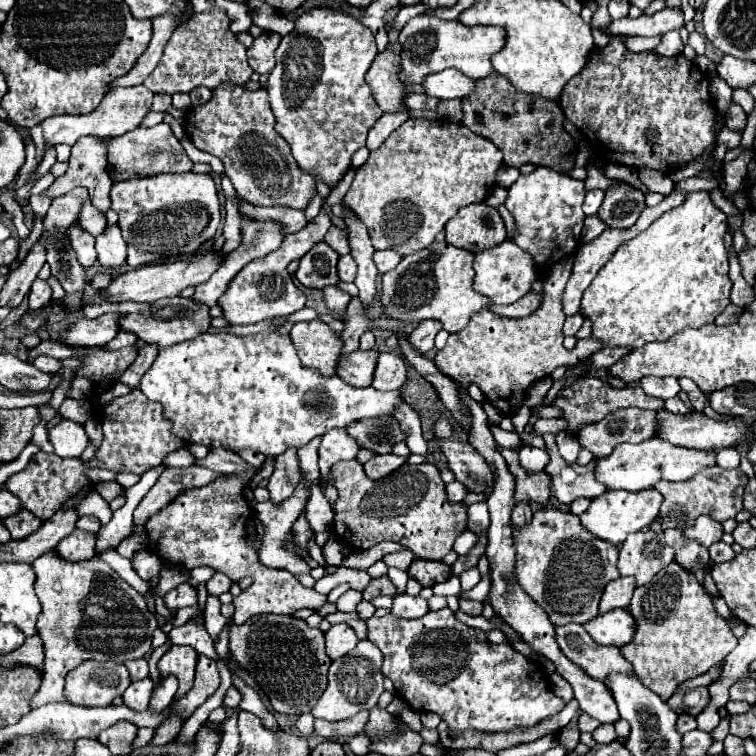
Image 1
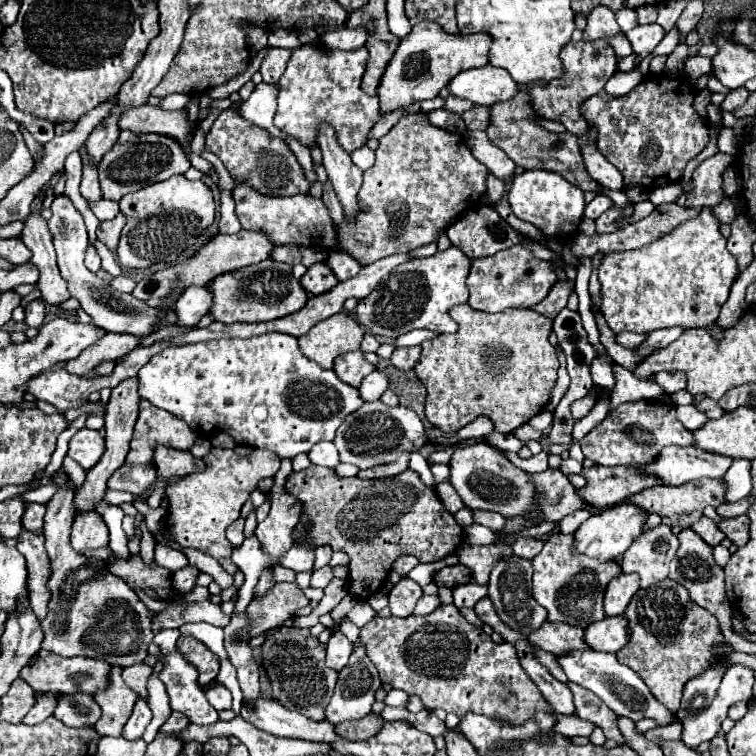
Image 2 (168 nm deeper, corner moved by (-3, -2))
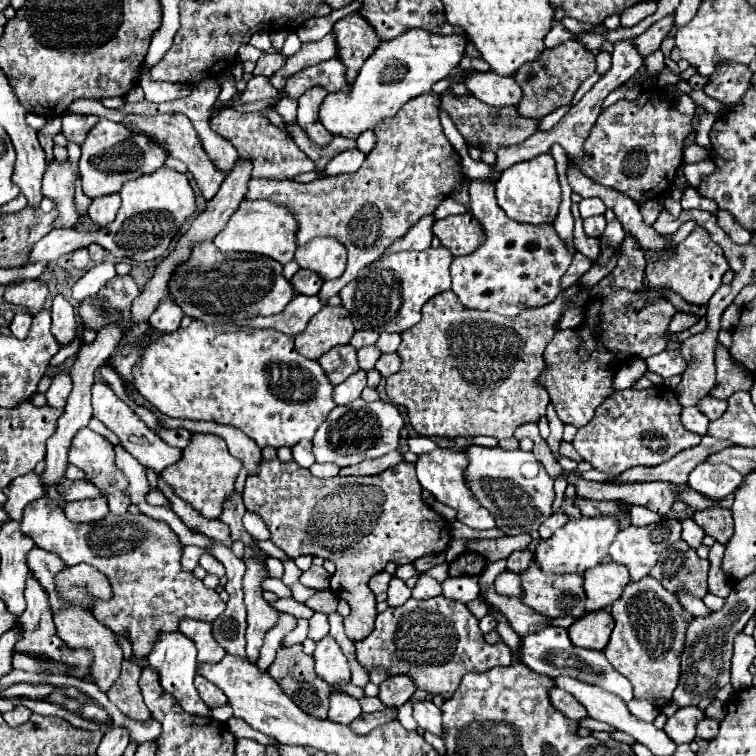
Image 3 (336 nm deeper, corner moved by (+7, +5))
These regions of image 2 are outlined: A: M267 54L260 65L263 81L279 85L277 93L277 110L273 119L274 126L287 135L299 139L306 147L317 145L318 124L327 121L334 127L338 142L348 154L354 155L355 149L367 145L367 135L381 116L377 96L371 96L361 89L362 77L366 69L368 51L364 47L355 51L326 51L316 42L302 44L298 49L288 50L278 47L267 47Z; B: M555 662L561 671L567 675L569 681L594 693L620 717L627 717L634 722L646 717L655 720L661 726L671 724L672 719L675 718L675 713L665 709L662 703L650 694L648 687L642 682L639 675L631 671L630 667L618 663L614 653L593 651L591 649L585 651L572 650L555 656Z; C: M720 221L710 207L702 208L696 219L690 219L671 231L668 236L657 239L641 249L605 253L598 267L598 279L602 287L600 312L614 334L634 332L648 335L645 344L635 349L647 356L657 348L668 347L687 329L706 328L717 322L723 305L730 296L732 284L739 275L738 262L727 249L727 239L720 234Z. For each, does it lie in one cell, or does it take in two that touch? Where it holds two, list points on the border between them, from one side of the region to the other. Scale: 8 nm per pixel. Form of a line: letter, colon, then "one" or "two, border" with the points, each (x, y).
A: two, border (291, 50), (284, 72), (277, 81), (278, 83)
B: one
C: two, border (687, 328), (677, 324), (675, 326), (656, 328), (647, 334)

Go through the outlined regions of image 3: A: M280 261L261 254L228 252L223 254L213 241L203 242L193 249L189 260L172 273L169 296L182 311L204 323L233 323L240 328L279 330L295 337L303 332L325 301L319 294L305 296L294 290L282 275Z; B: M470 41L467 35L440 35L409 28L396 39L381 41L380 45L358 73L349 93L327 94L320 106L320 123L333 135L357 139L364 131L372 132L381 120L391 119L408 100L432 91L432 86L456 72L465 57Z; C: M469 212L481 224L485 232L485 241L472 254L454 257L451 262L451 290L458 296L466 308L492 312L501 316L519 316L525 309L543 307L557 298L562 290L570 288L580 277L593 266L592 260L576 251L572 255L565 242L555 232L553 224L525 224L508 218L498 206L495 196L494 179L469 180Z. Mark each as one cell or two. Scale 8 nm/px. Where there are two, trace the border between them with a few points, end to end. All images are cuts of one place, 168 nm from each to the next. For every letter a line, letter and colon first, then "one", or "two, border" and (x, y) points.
A: two, border (296, 293), (277, 313), (255, 315), (232, 322)
B: one
C: two, border (574, 256), (560, 279), (561, 290)

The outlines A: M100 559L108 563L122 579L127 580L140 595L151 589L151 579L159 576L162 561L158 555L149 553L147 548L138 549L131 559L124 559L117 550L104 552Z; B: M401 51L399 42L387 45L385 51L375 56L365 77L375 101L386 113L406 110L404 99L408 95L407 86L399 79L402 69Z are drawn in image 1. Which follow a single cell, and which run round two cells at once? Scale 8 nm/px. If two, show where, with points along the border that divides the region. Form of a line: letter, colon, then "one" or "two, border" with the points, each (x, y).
A: two, border (130, 559), (134, 572), (149, 589)
B: one

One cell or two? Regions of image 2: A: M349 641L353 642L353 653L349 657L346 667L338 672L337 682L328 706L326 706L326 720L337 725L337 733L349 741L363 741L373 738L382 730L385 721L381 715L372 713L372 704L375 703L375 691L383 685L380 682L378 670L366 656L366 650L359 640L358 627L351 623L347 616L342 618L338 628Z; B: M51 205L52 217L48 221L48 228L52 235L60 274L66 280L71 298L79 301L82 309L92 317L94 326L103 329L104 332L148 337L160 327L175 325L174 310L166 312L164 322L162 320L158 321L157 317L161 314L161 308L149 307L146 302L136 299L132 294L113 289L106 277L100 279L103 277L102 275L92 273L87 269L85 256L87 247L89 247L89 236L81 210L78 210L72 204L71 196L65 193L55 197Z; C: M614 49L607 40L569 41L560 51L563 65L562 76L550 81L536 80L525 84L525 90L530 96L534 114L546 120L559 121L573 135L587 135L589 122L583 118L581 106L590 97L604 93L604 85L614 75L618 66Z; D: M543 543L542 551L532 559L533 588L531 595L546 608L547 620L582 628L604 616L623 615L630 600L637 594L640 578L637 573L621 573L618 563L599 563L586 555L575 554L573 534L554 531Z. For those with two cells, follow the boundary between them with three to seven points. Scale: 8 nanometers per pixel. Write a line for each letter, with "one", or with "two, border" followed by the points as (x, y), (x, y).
A: two, border (370, 712), (363, 718), (344, 721), (337, 726)
B: one
C: one
D: two, border (620, 573), (606, 585), (603, 591), (602, 605), (605, 615)

